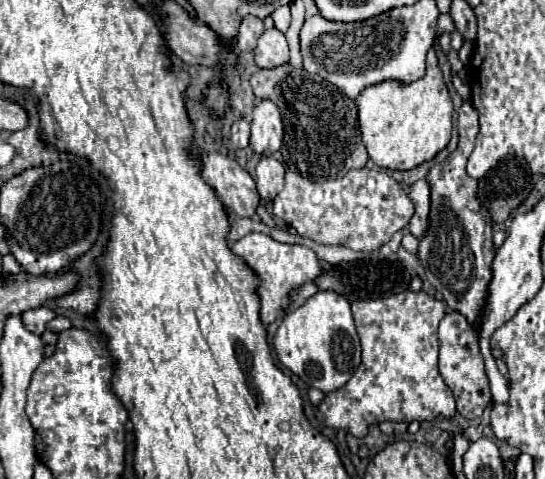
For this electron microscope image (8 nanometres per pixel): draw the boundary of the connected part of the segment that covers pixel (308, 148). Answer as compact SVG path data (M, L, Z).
M290 64L272 70L258 70L250 78L250 84L258 100L270 98L282 110L284 142L280 152L290 170L294 168L314 182L326 182L344 176L352 168L366 166L368 154L362 144L356 104L336 86L322 80L318 74L292 68Z

